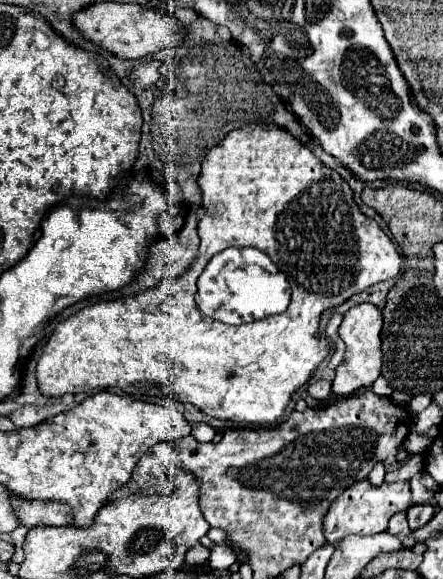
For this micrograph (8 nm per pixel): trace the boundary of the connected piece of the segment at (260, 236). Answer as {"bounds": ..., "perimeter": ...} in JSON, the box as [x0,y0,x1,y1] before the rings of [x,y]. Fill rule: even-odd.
{"bounds":[37,125,403,425],"perimeter":[[[243,125],[243,127],[235,129],[235,131],[231,131],[203,159],[203,169],[199,173],[197,185],[201,189],[201,205],[203,205],[205,215],[199,221],[199,239],[201,239],[199,253],[195,255],[195,259],[189,265],[189,269],[185,271],[185,275],[183,277],[161,279],[153,289],[139,291],[137,295],[127,297],[123,301],[115,299],[115,301],[101,301],[101,303],[95,303],[95,305],[89,305],[89,307],[77,311],[75,315],[67,317],[65,321],[59,321],[57,327],[53,329],[49,341],[45,343],[43,355],[41,355],[39,363],[37,363],[37,385],[39,385],[41,395],[45,395],[45,397],[61,397],[65,393],[73,393],[73,395],[89,393],[89,391],[93,391],[97,387],[119,387],[121,391],[125,391],[129,395],[135,395],[135,397],[159,397],[159,399],[173,397],[173,399],[177,399],[181,403],[191,403],[197,409],[201,409],[203,413],[207,413],[211,417],[217,417],[217,419],[229,419],[229,421],[253,423],[253,425],[273,425],[283,415],[285,407],[291,401],[291,395],[311,379],[313,371],[329,355],[329,341],[319,341],[319,321],[321,321],[323,311],[345,303],[349,297],[361,293],[363,289],[367,289],[367,287],[371,287],[371,285],[375,285],[379,281],[395,279],[401,273],[401,259],[403,259],[401,251],[385,235],[385,231],[379,227],[379,223],[375,219],[371,219],[371,217],[361,213],[361,209],[353,201],[351,187],[339,177],[339,173],[335,173],[333,169],[325,167],[311,153],[311,149],[307,149],[299,139],[291,137],[291,133],[287,133],[283,129],[273,129],[271,125]],[[227,247],[257,247],[257,249],[267,253],[277,263],[277,267],[287,275],[289,283],[291,283],[291,289],[293,289],[291,305],[287,307],[287,311],[283,311],[279,315],[265,317],[261,321],[255,321],[253,325],[239,325],[239,327],[207,319],[207,317],[201,315],[201,311],[197,311],[197,305],[195,305],[195,281],[197,281],[199,273],[205,269],[207,261],[215,253],[219,253],[219,251],[223,251]]]}

